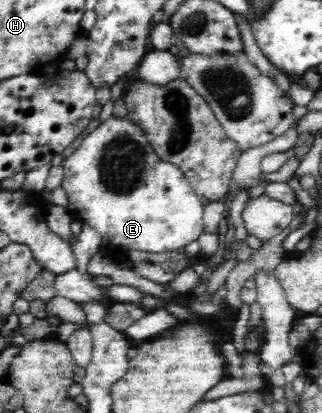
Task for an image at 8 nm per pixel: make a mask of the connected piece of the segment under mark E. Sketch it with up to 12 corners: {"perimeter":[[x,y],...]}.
{"perimeter":[[111,116],[64,160],[68,212],[113,256],[183,251],[203,200]]}

